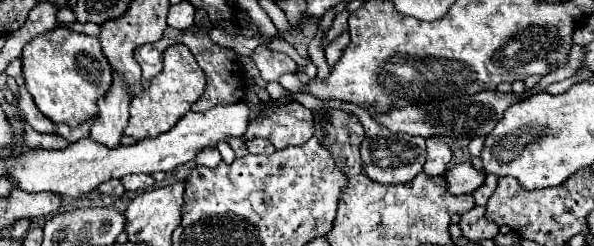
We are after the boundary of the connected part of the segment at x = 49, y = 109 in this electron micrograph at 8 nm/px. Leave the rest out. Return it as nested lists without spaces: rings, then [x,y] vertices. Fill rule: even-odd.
[[[56,27],[34,37],[22,51],[22,71],[26,87],[42,115],[70,129],[96,117],[98,99],[112,87],[112,67],[100,49],[100,41],[66,27]]]

